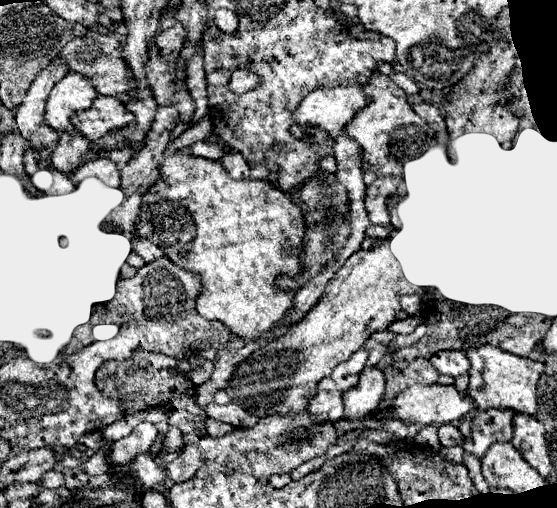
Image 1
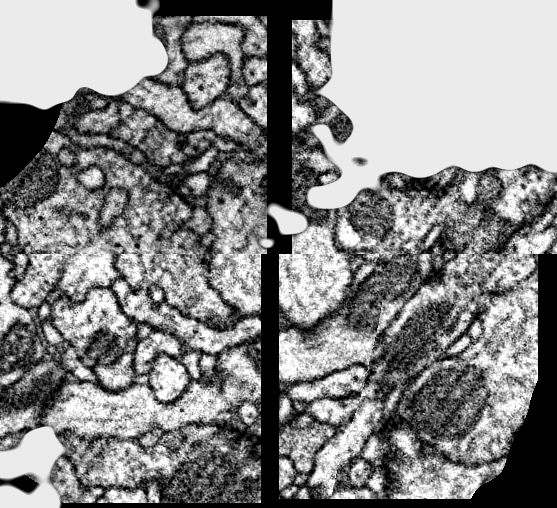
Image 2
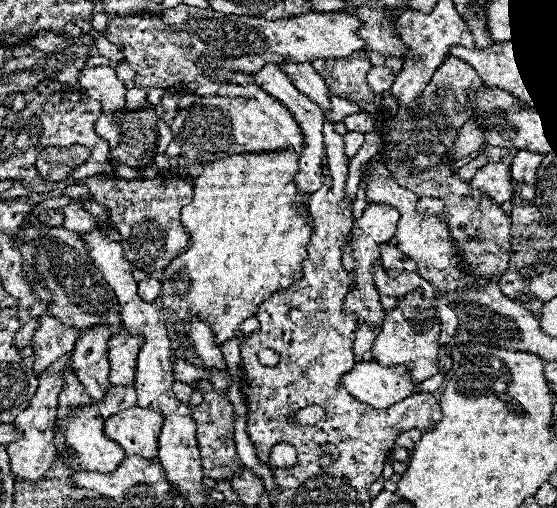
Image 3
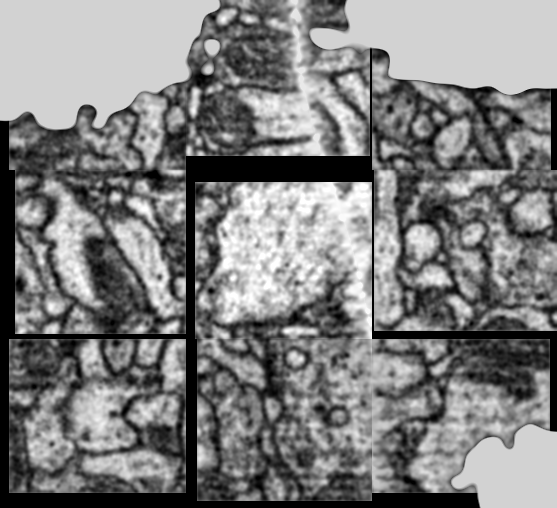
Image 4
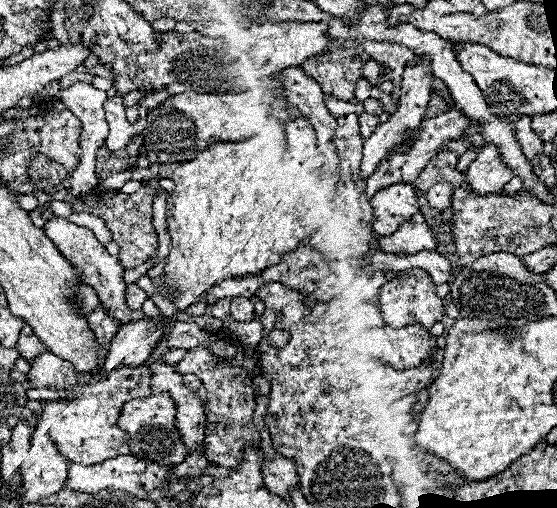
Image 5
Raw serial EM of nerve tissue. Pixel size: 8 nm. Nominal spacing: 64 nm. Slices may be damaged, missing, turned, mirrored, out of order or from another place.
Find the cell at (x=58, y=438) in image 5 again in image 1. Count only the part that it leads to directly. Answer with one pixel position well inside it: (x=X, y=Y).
(x=72, y=92)

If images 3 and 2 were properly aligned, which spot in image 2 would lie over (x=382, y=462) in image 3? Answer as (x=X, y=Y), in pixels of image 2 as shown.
(x=22, y=248)

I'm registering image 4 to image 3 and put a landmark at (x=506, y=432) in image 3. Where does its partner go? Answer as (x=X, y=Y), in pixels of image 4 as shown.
(x=510, y=422)

